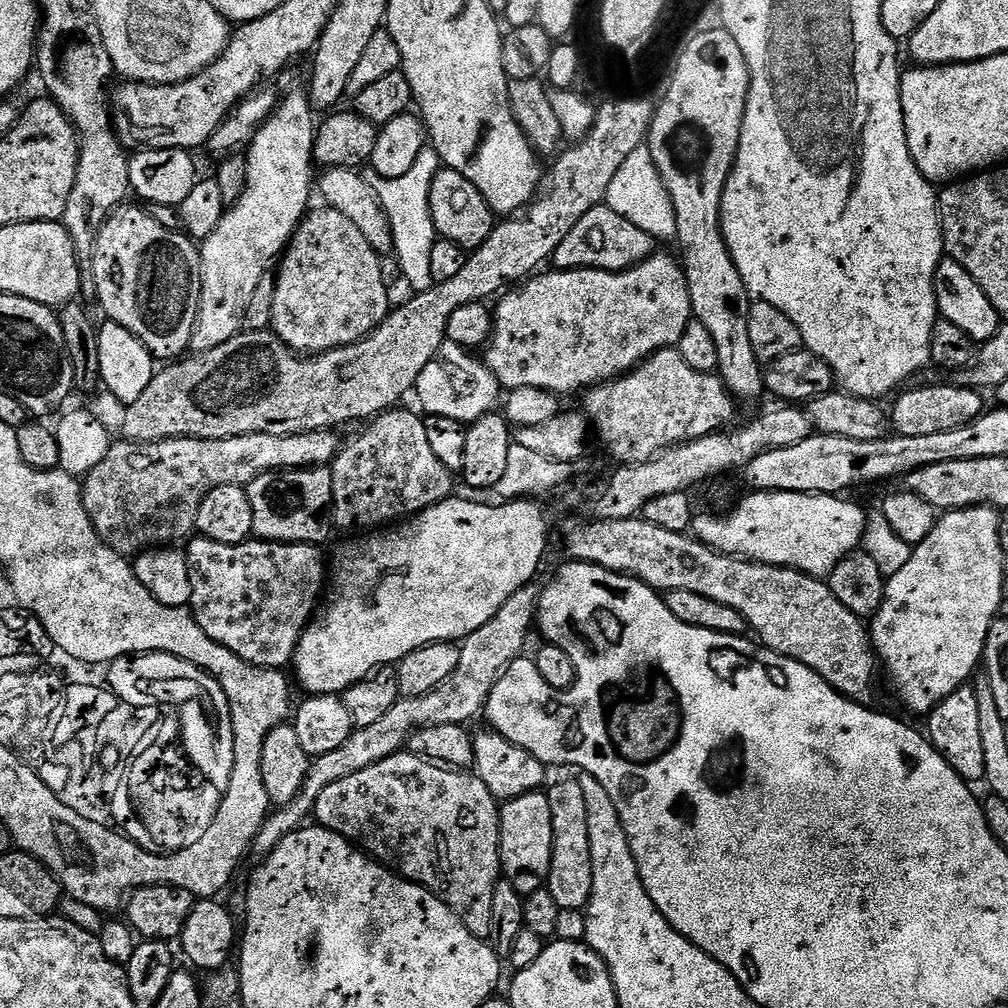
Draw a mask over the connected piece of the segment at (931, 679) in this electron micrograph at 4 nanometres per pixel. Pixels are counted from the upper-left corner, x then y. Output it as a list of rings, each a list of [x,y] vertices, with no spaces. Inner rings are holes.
[[[981,506],[945,511],[928,537],[913,547],[910,562],[906,562],[898,574],[887,577],[884,601],[870,620],[872,647],[883,671],[884,668],[888,671],[896,687],[897,698],[910,711],[921,714],[934,711],[947,696],[954,694],[954,690],[965,687],[981,667],[986,634],[990,634],[990,626],[1001,615],[1004,568],[1006,561],[1002,558],[1000,512]]]

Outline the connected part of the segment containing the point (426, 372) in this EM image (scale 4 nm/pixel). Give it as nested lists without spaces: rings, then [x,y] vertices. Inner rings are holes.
[[[445,339],[438,354],[419,374],[414,389],[414,396],[417,396],[427,417],[451,418],[467,426],[497,409],[502,396],[500,383],[494,378],[487,364],[479,357],[473,356],[473,353],[458,346],[454,341]]]

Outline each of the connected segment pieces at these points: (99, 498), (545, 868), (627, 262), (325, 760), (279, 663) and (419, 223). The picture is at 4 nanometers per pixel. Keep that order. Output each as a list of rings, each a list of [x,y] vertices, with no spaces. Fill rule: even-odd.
[[[325,430],[293,436],[246,434],[221,440],[199,440],[183,436],[149,444],[120,438],[111,445],[102,462],[83,477],[86,514],[90,514],[90,522],[94,522],[97,534],[120,556],[132,558],[153,546],[172,546],[180,542],[176,540],[184,542],[193,535],[198,522],[198,510],[210,490],[218,490],[218,486],[227,484],[247,486],[263,472],[331,465],[342,447],[342,440],[336,435],[335,431]]]
[[[543,791],[522,794],[501,807],[500,870],[503,879],[508,880],[521,896],[534,894],[534,890],[547,885],[553,846],[554,826],[550,822],[550,802]]]
[[[605,202],[588,211],[575,224],[574,230],[570,230],[566,238],[562,238],[558,250],[554,250],[550,264],[553,269],[561,272],[569,272],[571,268],[597,268],[607,272],[621,272],[638,266],[643,260],[650,258],[657,248],[657,241],[653,240],[650,234],[646,234],[646,230],[634,226],[630,218],[622,218],[622,214],[610,210],[610,206]]]
[[[530,583],[526,585],[525,588],[520,588],[518,591],[512,595],[510,598],[506,598],[506,602],[502,606],[502,610],[498,610],[498,614],[494,614],[494,618],[490,618],[490,622],[486,622],[486,626],[482,626],[479,630],[474,630],[474,634],[470,634],[462,643],[459,645],[460,657],[458,658],[458,670],[454,670],[454,674],[450,674],[450,678],[446,682],[442,682],[442,686],[438,686],[438,690],[434,690],[430,694],[422,694],[422,698],[401,698],[399,702],[394,706],[394,710],[390,710],[385,714],[384,717],[381,718],[378,722],[373,722],[370,726],[366,726],[365,728],[356,728],[353,731],[353,734],[350,738],[346,738],[346,742],[342,742],[342,746],[338,746],[338,750],[330,750],[330,754],[322,754],[321,756],[315,757],[309,763],[308,773],[306,774],[306,782],[302,786],[302,790],[298,794],[298,798],[294,798],[294,802],[290,802],[289,804],[281,804],[279,807],[275,809],[269,816],[264,820],[264,825],[262,826],[262,830],[258,830],[258,834],[256,835],[256,843],[254,845],[254,852],[257,852],[257,857],[263,858],[268,855],[268,853],[274,850],[274,846],[278,846],[278,842],[282,842],[284,838],[289,836],[292,832],[297,832],[298,829],[305,827],[306,821],[304,820],[313,815],[316,810],[316,803],[318,802],[318,794],[322,794],[322,790],[326,790],[326,786],[332,785],[334,782],[339,782],[342,778],[350,778],[350,774],[358,774],[358,770],[366,770],[366,766],[374,766],[374,762],[382,762],[382,758],[390,758],[394,755],[394,753],[401,751],[407,745],[409,736],[412,735],[413,732],[419,730],[419,728],[425,728],[426,726],[446,726],[447,724],[463,724],[465,726],[471,725],[471,720],[475,718],[476,715],[483,713],[485,709],[488,707],[488,699],[490,698],[490,694],[494,690],[494,686],[498,682],[498,678],[500,675],[505,672],[515,660],[521,659],[525,655],[524,652],[524,643],[528,640],[528,631],[533,631],[534,621],[536,619],[536,610],[540,602],[540,594],[541,589],[537,587],[535,583]]]
[[[201,535],[189,539],[186,544],[186,555],[190,570],[190,586],[192,587],[192,603],[190,605],[192,617],[198,622],[198,626],[202,626],[202,630],[206,630],[206,634],[210,638],[214,638],[214,642],[218,642],[218,646],[226,646],[226,650],[230,650],[230,654],[238,654],[238,658],[259,668],[287,669],[287,664],[289,667],[296,659],[298,642],[308,629],[309,624],[312,623],[313,615],[321,603],[322,593],[326,588],[326,556],[323,556],[320,551],[321,549],[315,544],[278,544],[259,538],[249,538],[243,544],[223,544],[208,540]]]
[[[426,146],[418,154],[414,166],[410,166],[409,172],[402,174],[402,178],[382,178],[373,171],[367,173],[370,186],[374,186],[374,194],[378,194],[386,210],[386,218],[390,218],[392,252],[413,293],[425,292],[433,286],[430,250],[434,250],[434,242],[438,237],[430,214],[430,182],[434,182],[434,174],[438,174],[441,166],[439,154]]]

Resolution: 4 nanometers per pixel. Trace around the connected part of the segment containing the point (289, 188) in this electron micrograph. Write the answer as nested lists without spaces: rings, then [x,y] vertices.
[[[307,91],[292,92],[281,99],[275,112],[261,124],[254,134],[252,143],[246,149],[248,169],[246,170],[246,190],[242,190],[242,198],[225,211],[222,222],[218,222],[218,230],[210,234],[200,245],[200,269],[202,270],[202,290],[198,318],[194,326],[194,334],[190,345],[193,353],[214,350],[214,346],[222,346],[222,342],[230,342],[244,328],[246,306],[250,306],[250,298],[254,298],[254,290],[258,290],[258,282],[269,275],[268,268],[287,248],[296,227],[309,211],[308,199],[314,196],[314,157],[312,147],[316,141],[318,120],[315,120],[312,101]]]

